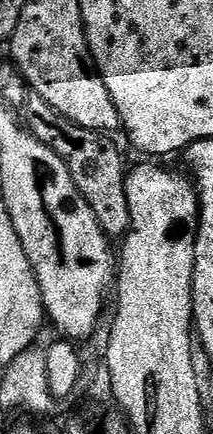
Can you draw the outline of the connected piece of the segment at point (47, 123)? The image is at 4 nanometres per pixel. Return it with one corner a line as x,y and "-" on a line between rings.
34,95
28,96
25,102
25,128
32,137
51,149
65,163
79,195
89,203
97,223
108,238
126,238
131,227
131,216
125,199
125,168
123,153
114,145
112,138
105,133
94,133
69,119
65,119
45,99

